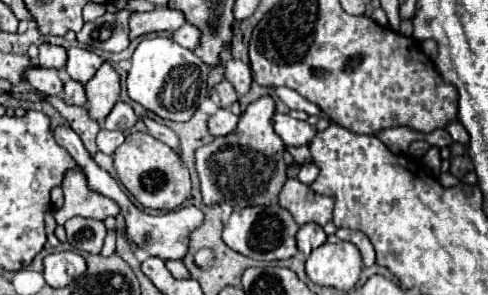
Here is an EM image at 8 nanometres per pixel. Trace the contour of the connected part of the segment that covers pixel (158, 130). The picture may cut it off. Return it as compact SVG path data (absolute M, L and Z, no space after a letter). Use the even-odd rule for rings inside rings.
M144 119L144 123L146 123L148 133L150 133L152 137L164 141L164 143L166 143L168 147L172 147L178 155L182 155L182 153L180 153L180 137L178 137L170 127L166 127L166 125L162 125L162 123L156 123L156 121L152 121L152 119Z

